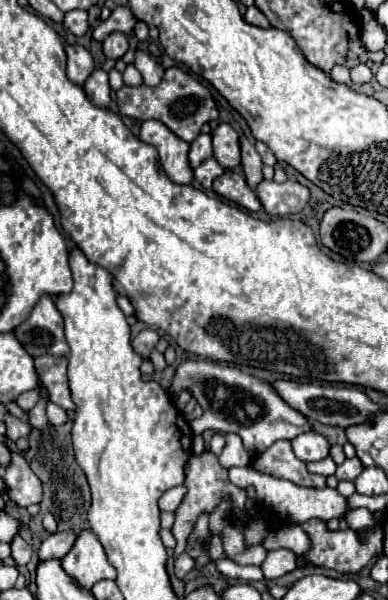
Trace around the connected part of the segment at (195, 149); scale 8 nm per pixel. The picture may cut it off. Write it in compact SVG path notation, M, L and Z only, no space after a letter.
M198 135L192 145L190 145L190 153L188 153L188 159L190 159L190 167L196 169L204 159L210 159L210 135Z

